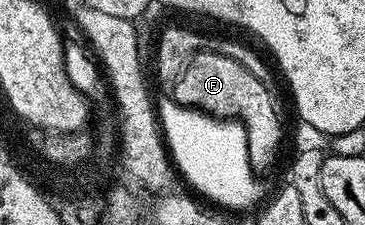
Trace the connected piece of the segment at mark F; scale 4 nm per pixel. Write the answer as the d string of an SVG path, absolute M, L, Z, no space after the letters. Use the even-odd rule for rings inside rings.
M200 49L193 55L191 62L184 68L183 73L173 85L173 97L183 106L202 110L205 114L214 114L216 118L229 118L242 122L247 133L247 147L251 167L257 172L267 170L275 162L279 154L279 145L283 142L283 126L279 123L279 110L271 99L269 86L262 83L253 73L249 72L247 64L230 58L227 54L218 54L215 50Z

